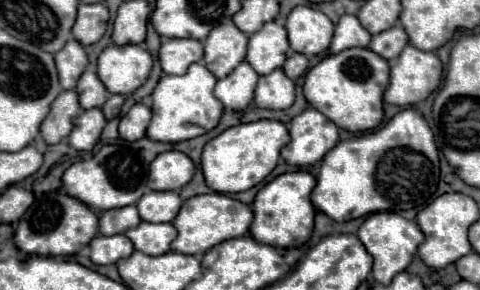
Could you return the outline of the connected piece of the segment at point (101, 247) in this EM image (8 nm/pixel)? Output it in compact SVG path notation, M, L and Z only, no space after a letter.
M124 234L114 236L96 236L90 242L90 260L94 264L114 264L120 258L126 258L134 252L132 242Z

